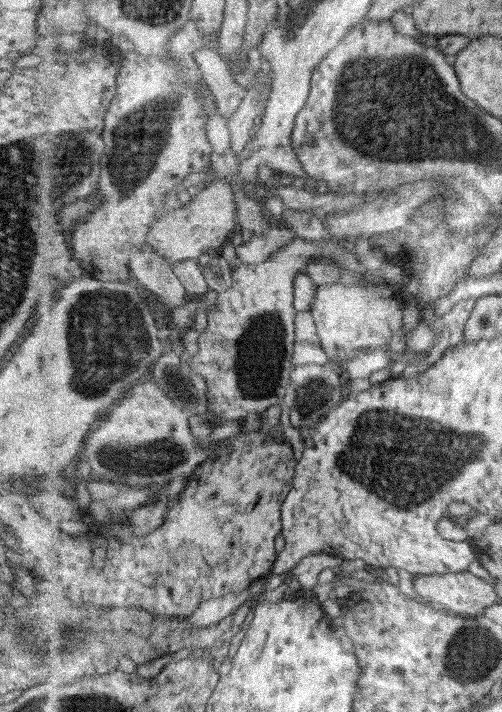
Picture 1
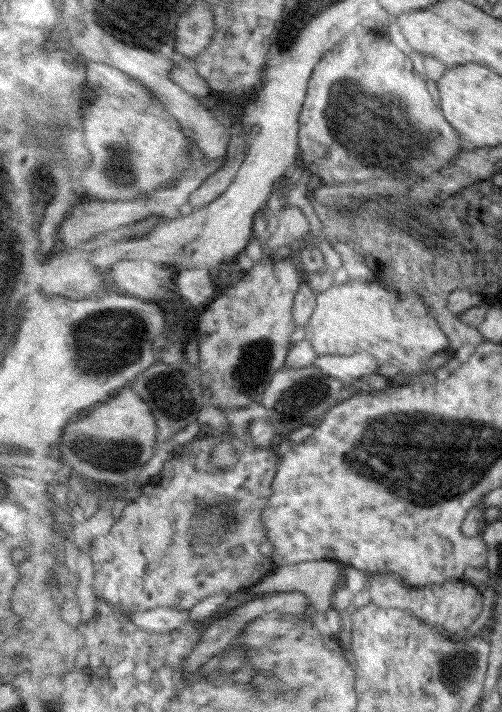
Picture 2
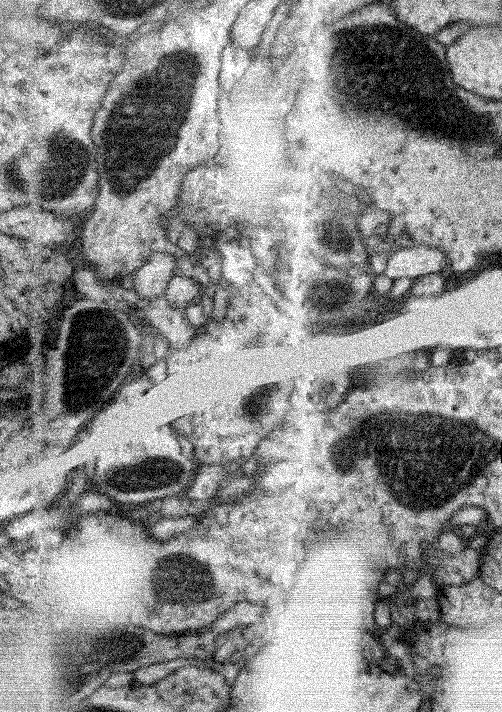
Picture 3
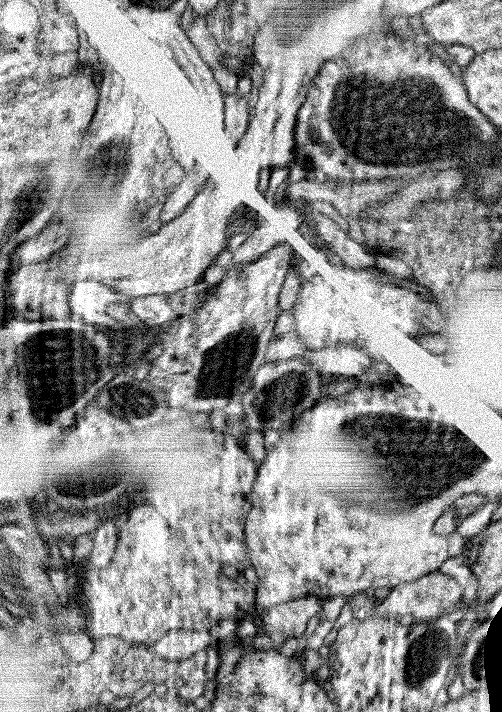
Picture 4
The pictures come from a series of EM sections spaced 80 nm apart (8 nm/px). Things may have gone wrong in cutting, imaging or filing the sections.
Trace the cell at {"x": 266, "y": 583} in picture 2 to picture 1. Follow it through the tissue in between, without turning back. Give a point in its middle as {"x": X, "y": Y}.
{"x": 308, "y": 570}

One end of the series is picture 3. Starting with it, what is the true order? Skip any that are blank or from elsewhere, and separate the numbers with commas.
3, 1, 4, 2

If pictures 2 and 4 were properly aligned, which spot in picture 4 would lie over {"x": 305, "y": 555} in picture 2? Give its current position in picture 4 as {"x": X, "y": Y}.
{"x": 284, "y": 592}

